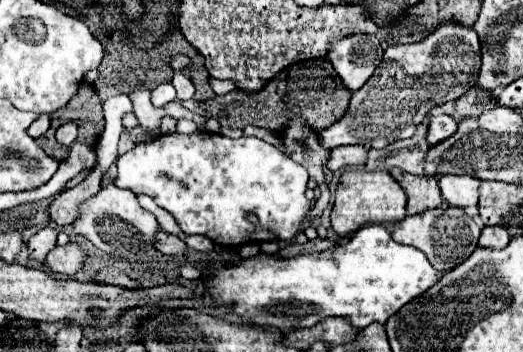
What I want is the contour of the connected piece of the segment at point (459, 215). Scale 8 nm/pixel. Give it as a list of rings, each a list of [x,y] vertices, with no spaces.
[[[438,207],[438,209],[424,211],[420,215],[406,217],[404,221],[394,223],[392,229],[392,239],[396,243],[412,245],[420,249],[436,271],[454,269],[456,265],[466,261],[472,255],[472,251],[478,247],[478,237],[480,237],[480,227],[476,225],[476,221],[468,217],[464,209],[456,209],[456,207],[446,207],[446,209]]]

